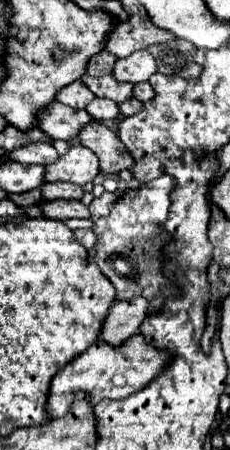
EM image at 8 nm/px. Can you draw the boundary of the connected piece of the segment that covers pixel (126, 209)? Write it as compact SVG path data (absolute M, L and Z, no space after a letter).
M162 175L146 185L140 185L138 189L130 189L114 203L110 215L98 219L92 227L96 233L96 245L88 251L88 259L100 267L106 279L110 279L110 283L116 287L118 299L140 295L150 301L150 313L158 311L168 297L178 293L178 287L174 287L174 283L160 273L164 247L170 243L170 235L166 235L158 223L168 217L172 189L174 181L170 175Z

